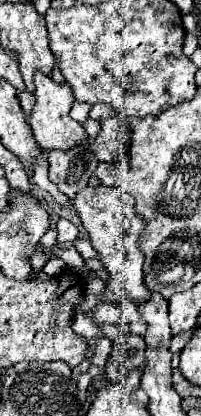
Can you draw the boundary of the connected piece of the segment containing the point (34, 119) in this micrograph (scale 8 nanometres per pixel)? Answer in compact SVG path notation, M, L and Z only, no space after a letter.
M36 74L34 82L36 82L36 90L34 90L36 106L28 116L28 124L32 128L38 146L44 150L70 150L74 146L88 146L88 134L76 120L68 116L74 102L72 88L68 84L54 84L54 80L44 74Z

